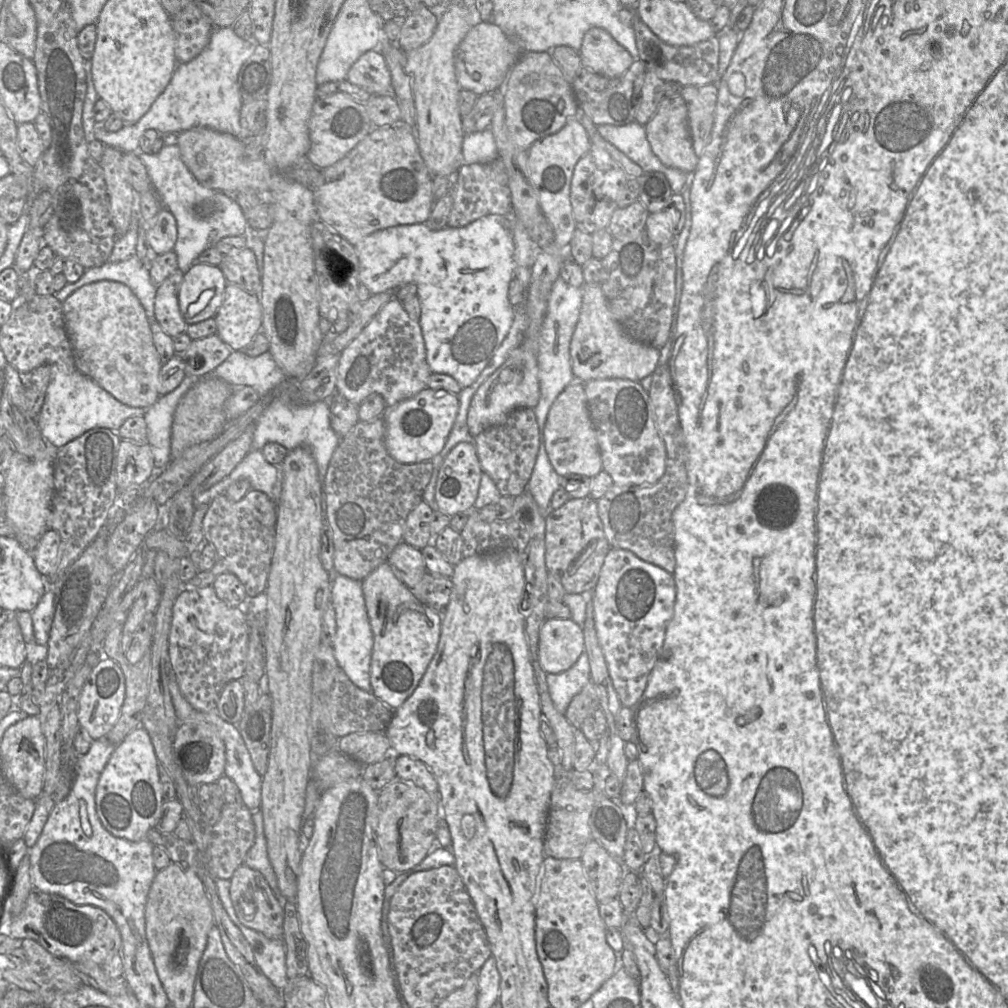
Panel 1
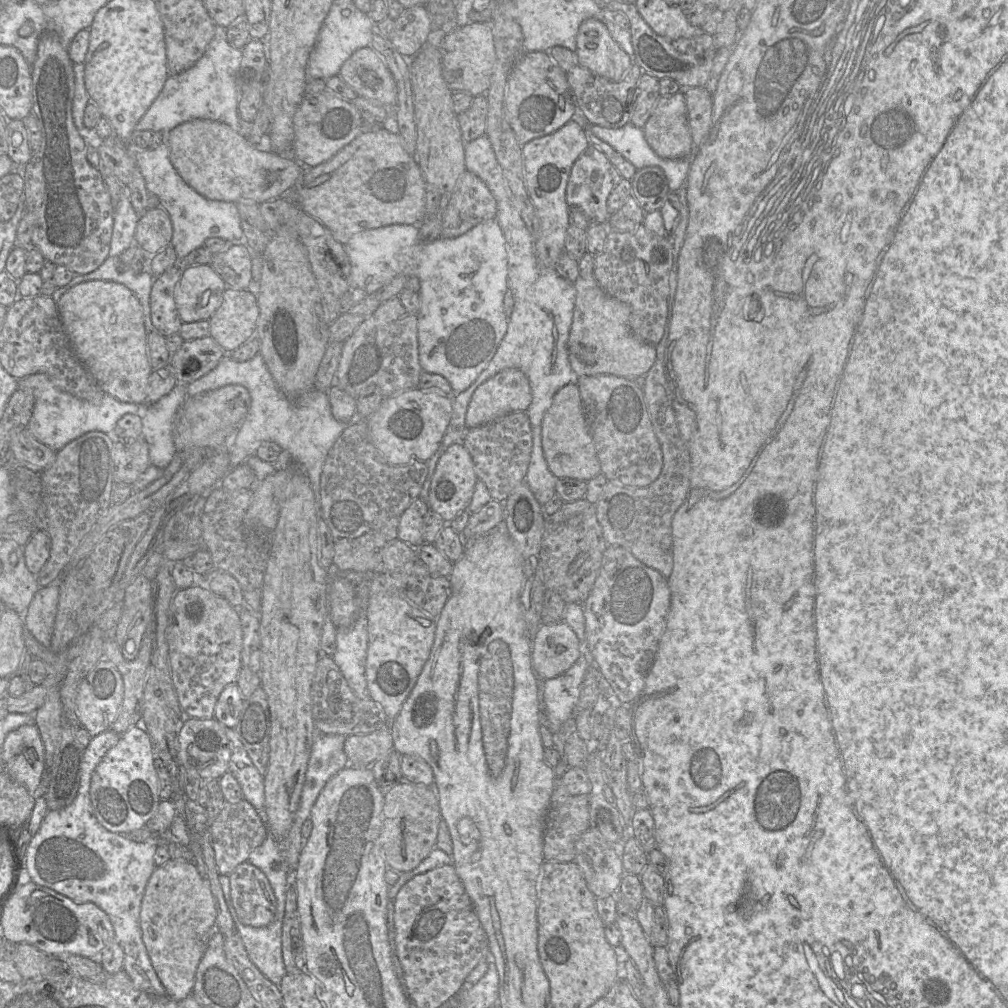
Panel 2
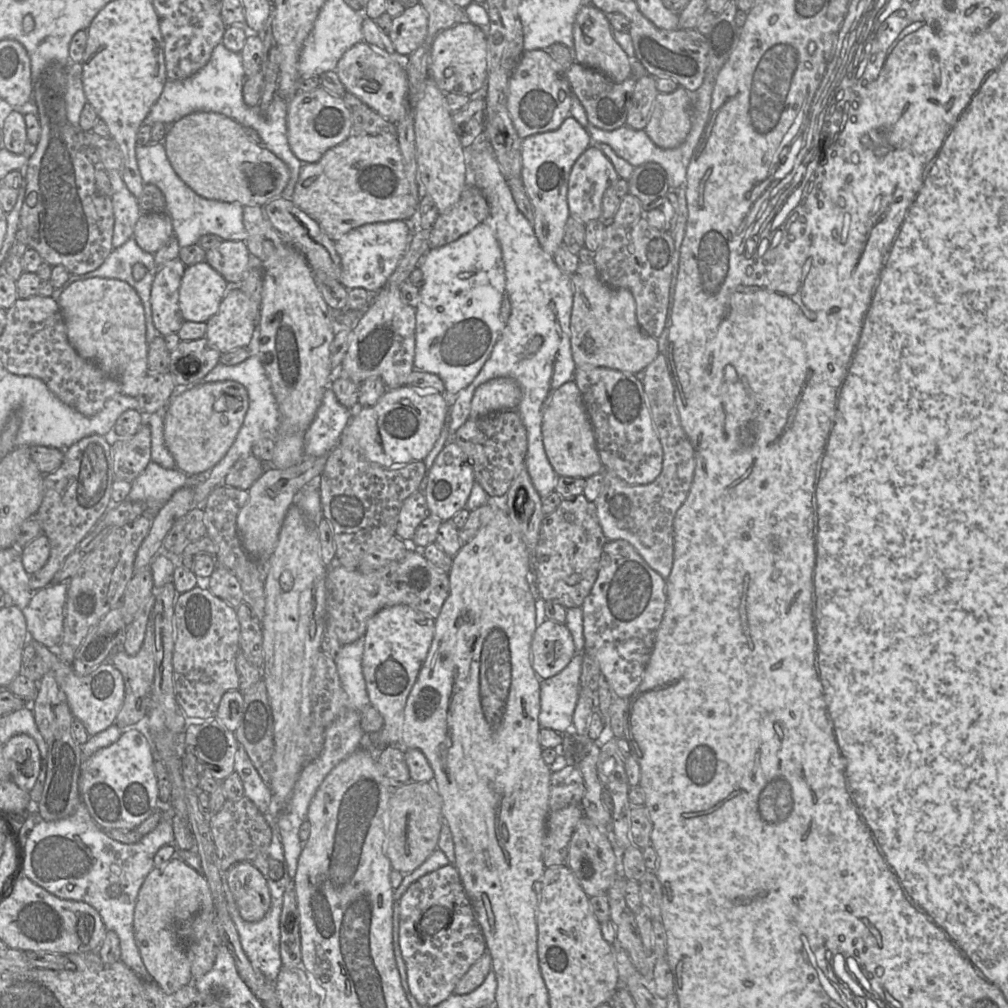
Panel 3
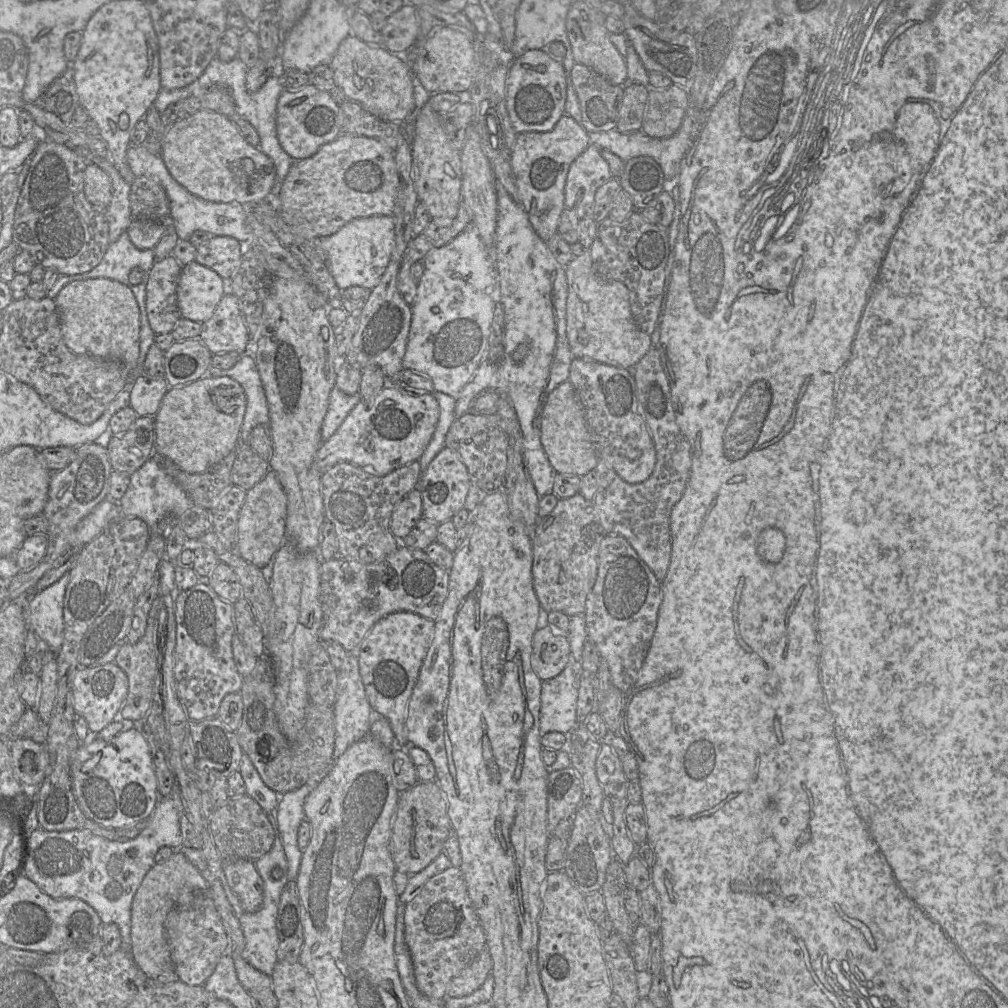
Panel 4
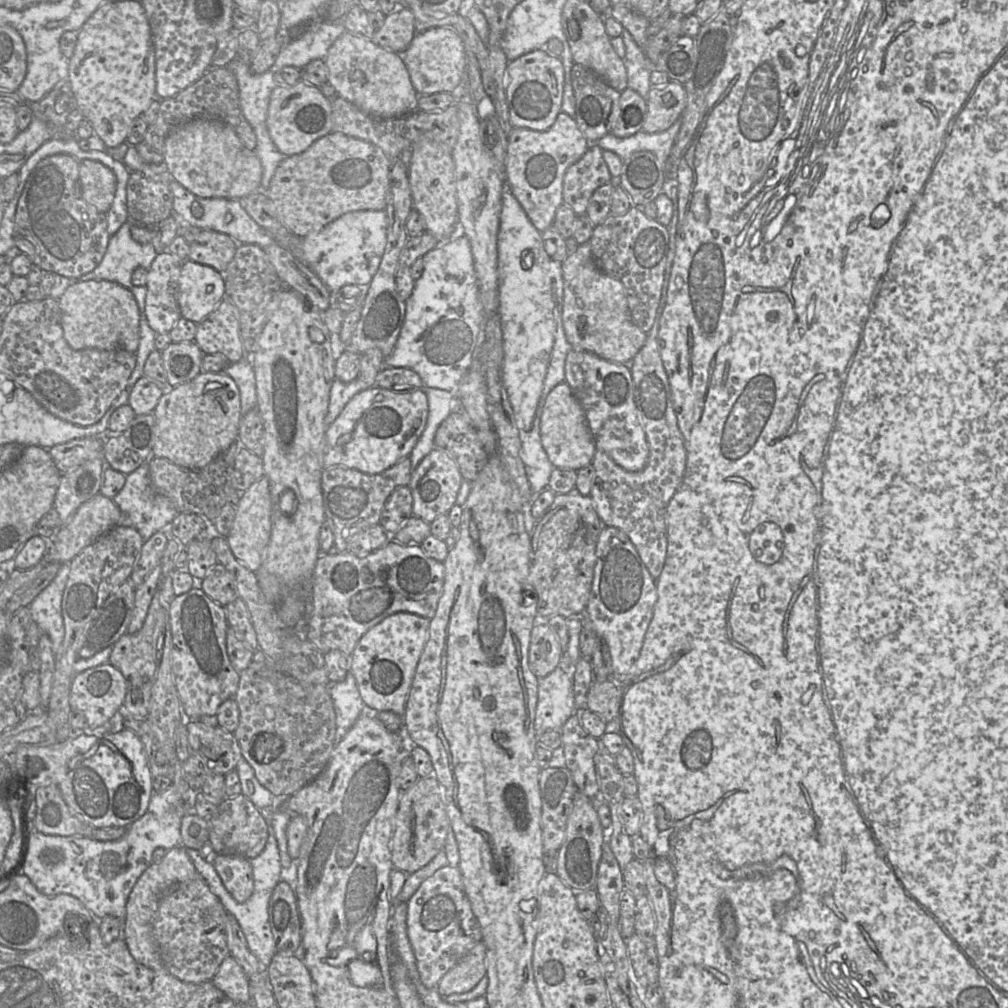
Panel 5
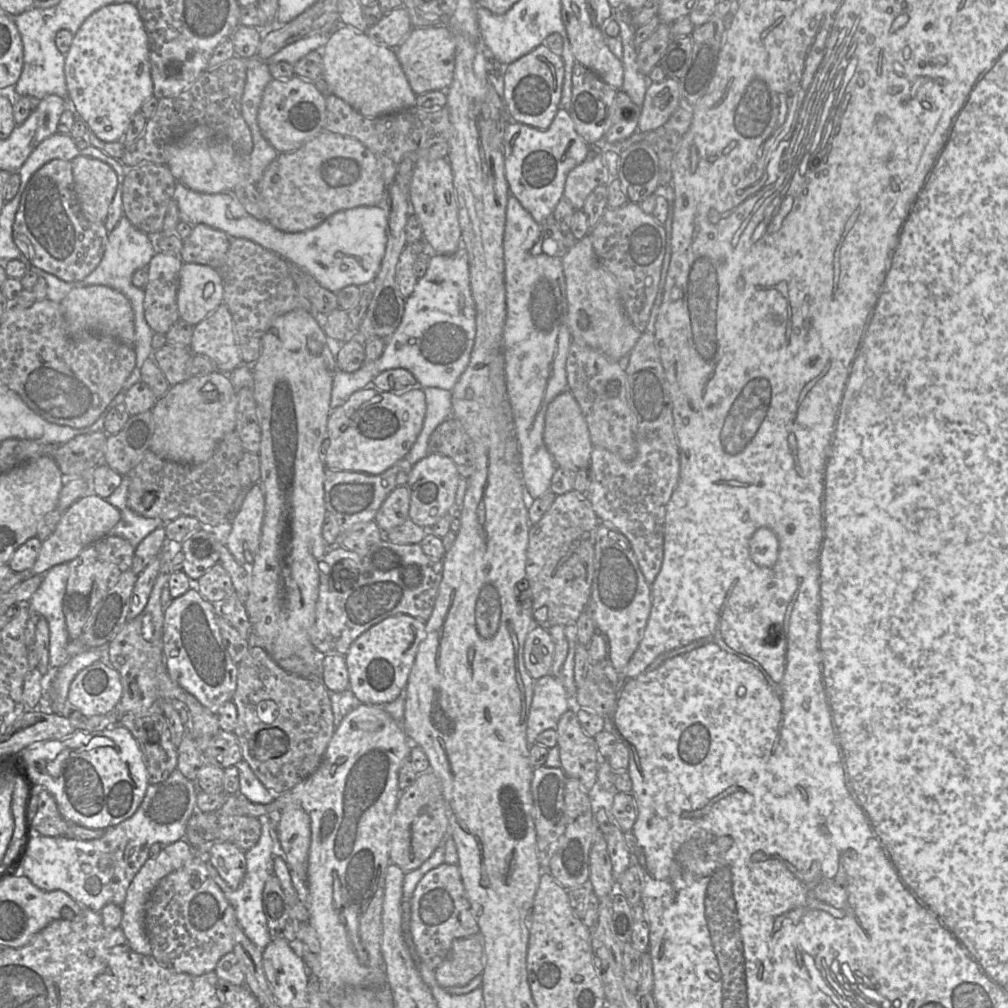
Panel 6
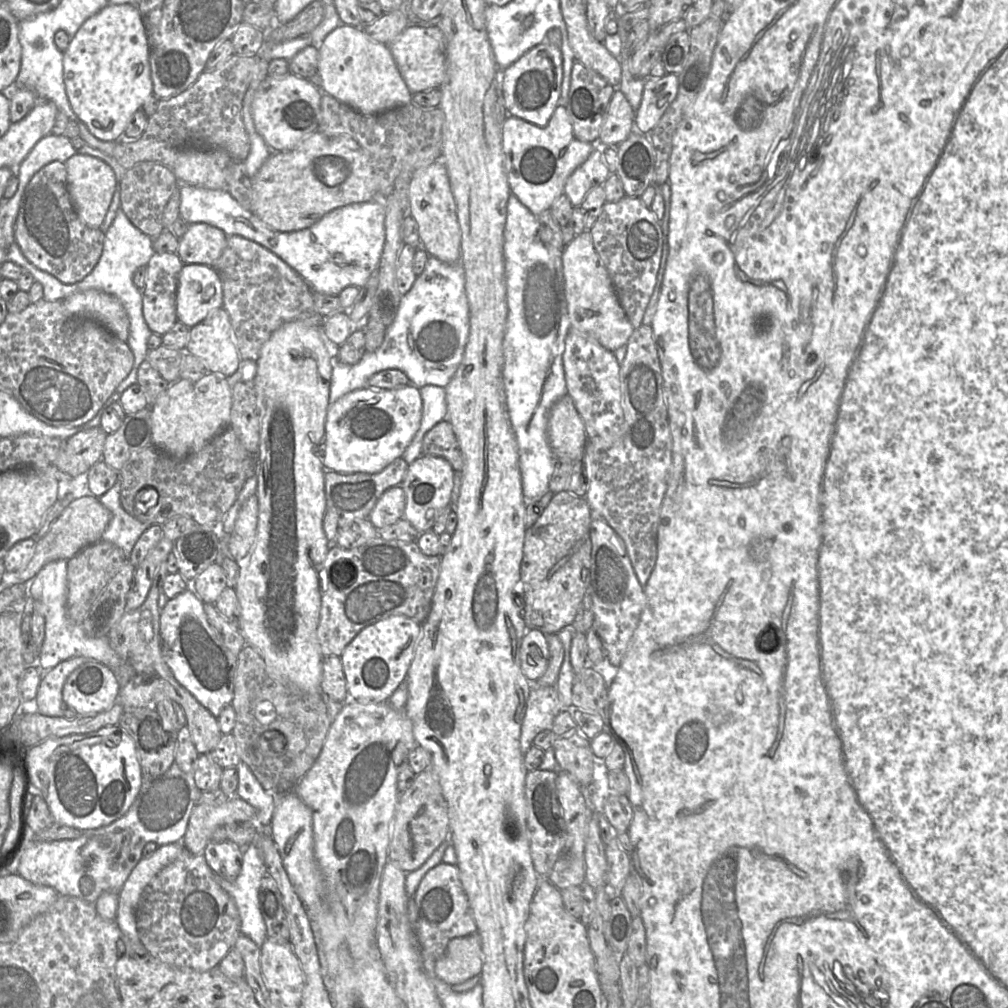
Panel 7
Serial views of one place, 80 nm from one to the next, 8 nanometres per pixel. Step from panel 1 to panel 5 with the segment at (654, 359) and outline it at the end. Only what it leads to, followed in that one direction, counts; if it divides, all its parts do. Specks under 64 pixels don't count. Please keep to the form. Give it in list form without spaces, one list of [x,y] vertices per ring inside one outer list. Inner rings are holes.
[[[590,242],[580,244],[573,254],[567,256],[562,262],[562,275],[564,282],[563,326],[572,349],[593,353],[613,363],[631,362],[645,344],[648,335],[633,322],[623,284],[596,266]]]

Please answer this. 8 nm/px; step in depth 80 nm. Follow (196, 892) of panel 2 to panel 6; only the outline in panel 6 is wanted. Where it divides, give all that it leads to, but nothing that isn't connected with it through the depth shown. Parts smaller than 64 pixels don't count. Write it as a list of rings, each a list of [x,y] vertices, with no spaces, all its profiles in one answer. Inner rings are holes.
[[[186,839],[178,840],[164,846],[156,858],[149,858],[133,878],[127,889],[125,901],[123,905],[120,906],[122,909],[120,928],[134,952],[145,956],[149,956],[152,953],[151,944],[145,928],[147,905],[152,892],[161,879],[184,866],[187,862],[192,860],[194,856],[195,849],[188,841]]]

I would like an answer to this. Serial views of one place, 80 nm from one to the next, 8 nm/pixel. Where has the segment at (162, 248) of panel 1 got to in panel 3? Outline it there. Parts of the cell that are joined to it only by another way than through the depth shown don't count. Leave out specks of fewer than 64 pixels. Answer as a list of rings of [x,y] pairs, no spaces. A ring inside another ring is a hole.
[[[167,212],[142,213],[134,227],[133,238],[146,252],[156,253],[174,235]]]

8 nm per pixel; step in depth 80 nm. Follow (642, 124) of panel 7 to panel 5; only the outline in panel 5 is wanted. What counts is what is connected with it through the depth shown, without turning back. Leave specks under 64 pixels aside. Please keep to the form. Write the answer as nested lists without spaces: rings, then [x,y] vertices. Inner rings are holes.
[[[669,81],[662,86],[652,86],[646,101],[647,116],[642,131],[659,133],[681,117],[686,106],[686,92],[682,84]]]

